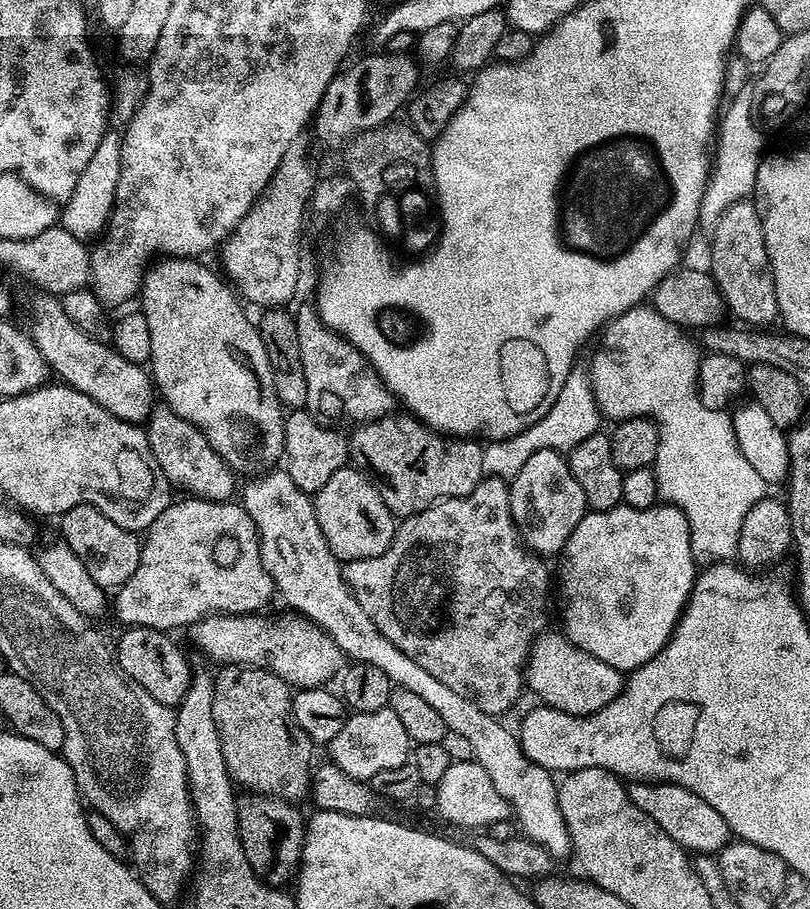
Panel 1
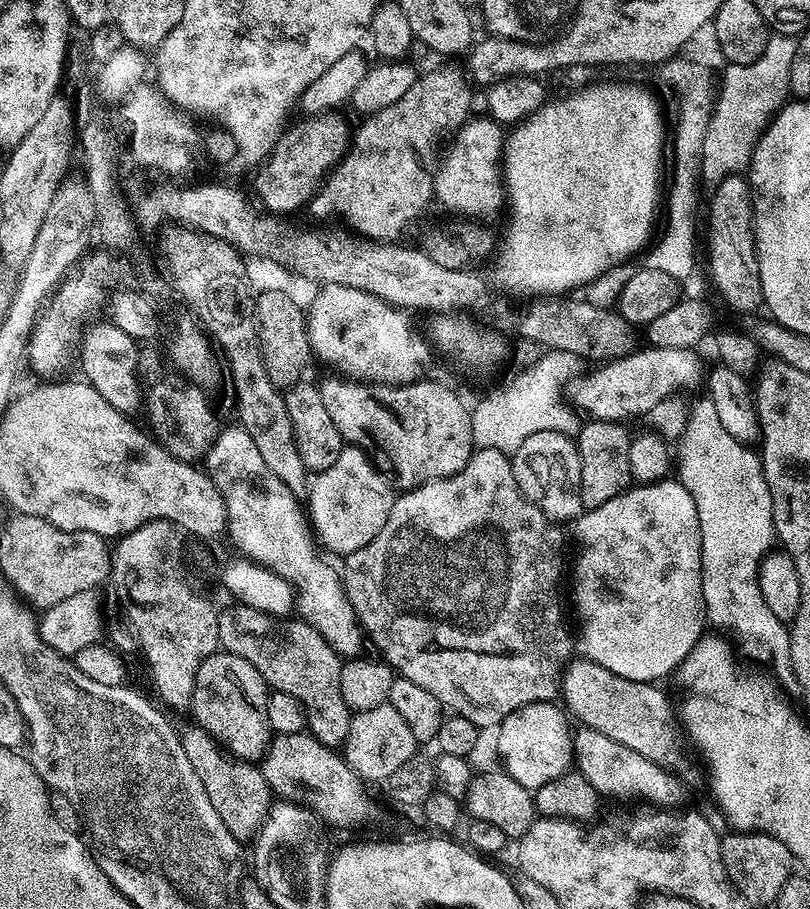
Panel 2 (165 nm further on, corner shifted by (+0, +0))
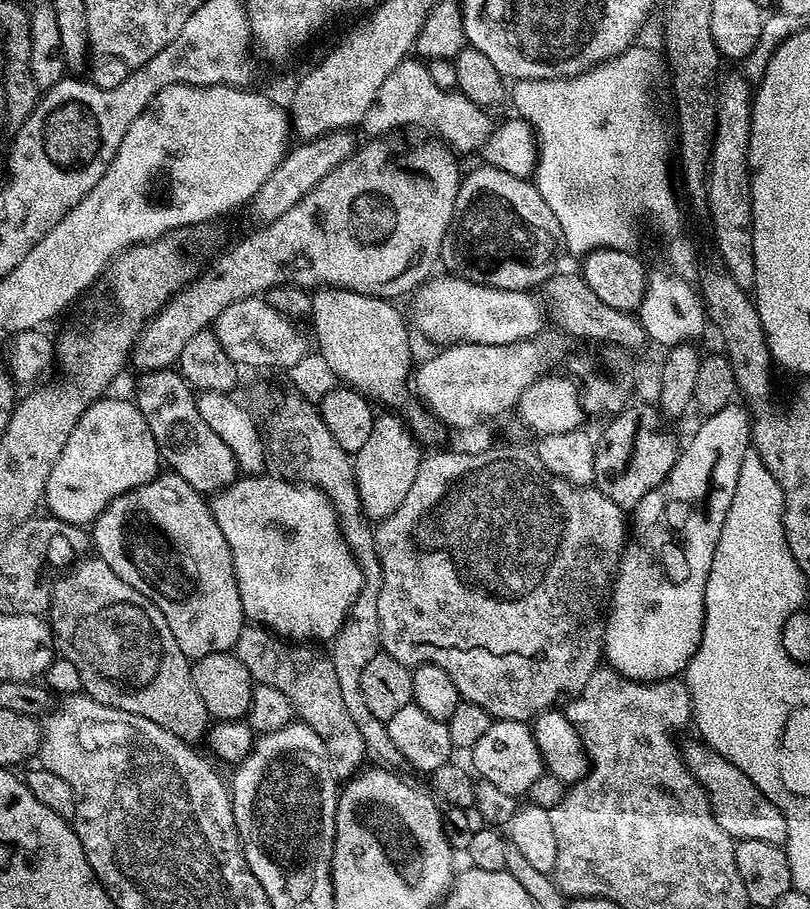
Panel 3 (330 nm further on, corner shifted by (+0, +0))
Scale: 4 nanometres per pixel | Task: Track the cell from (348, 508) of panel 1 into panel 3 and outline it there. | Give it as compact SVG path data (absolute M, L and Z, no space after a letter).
M388 415L392 416L376 416L374 426L370 430L370 438L366 438L362 450L354 454L352 466L362 510L373 522L384 520L390 514L394 514L398 506L402 506L402 501L414 482L414 474L418 474L418 466L422 459L421 445L408 425L399 415Z

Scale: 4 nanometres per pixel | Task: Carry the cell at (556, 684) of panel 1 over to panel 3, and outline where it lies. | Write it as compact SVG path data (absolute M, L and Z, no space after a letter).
M703 742L683 745L682 755L684 765L694 774L694 778L702 786L705 796L708 798L708 805L712 808L714 818L726 834L730 834L733 840L757 840L758 842L770 842L781 846L786 842L788 831L786 830L786 818L738 766L732 762L726 762L722 754L708 747Z

